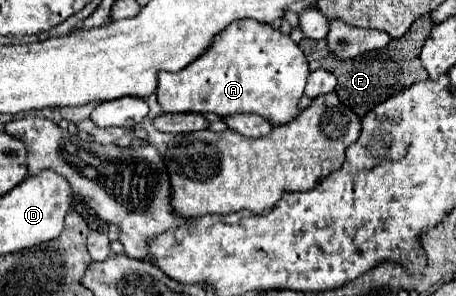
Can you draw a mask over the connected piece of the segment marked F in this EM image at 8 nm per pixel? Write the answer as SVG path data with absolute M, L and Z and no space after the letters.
M429 17L417 19L411 29L407 31L407 35L399 37L399 39L391 39L391 43L379 51L373 51L369 55L363 55L361 59L335 59L335 55L331 55L329 47L327 47L327 39L323 41L311 41L311 39L301 39L299 47L303 49L303 53L307 55L309 67L311 71L315 69L327 69L331 73L337 75L339 85L337 85L337 93L339 99L351 107L353 111L357 111L359 117L363 117L367 111L371 111L377 103L385 101L387 97L403 91L405 87L411 87L415 81L427 81L429 75L427 71L421 67L419 61L419 53L421 47L425 43L425 39L429 37L433 29L433 23L429 21Z

